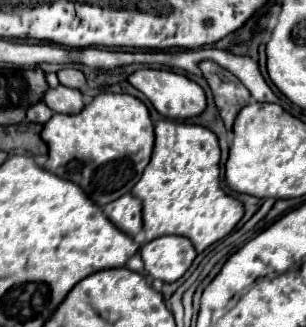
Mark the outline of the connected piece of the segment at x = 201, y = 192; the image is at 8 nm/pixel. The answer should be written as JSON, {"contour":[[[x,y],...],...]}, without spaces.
{"contour":[[[158,120],[154,124],[154,152],[132,194],[142,200],[146,240],[178,234],[186,236],[196,252],[230,234],[244,216],[242,202],[220,188],[218,138],[198,124],[176,120]]]}

